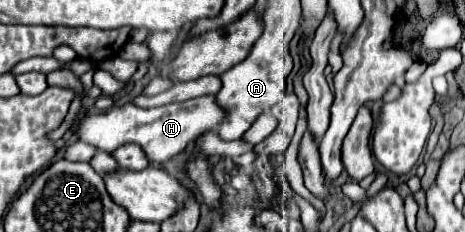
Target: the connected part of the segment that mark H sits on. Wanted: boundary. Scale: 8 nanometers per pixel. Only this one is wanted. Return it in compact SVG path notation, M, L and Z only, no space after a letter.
M201 95L189 101L169 103L155 109L141 109L133 103L127 103L121 107L113 107L111 111L101 115L77 117L71 129L77 131L81 141L91 143L107 153L113 153L123 143L137 143L147 153L149 163L163 165L175 155L179 155L191 141L199 139L199 135L219 127L223 119L227 119L227 111L215 101L215 95Z

